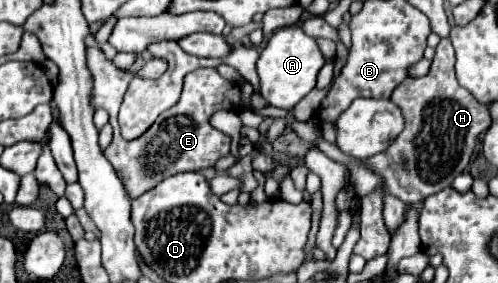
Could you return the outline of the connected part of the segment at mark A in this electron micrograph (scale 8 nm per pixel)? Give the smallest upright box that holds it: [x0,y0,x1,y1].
[256,26,326,110]

